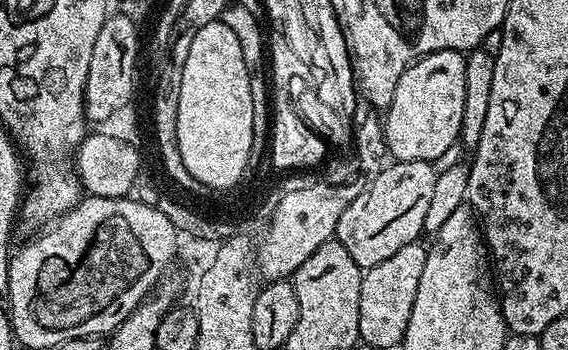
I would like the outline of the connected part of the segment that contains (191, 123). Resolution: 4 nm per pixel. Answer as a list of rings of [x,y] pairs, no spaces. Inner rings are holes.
[[[221,19],[208,22],[196,32],[192,39],[183,74],[177,82],[182,90],[182,112],[178,116],[182,143],[179,144],[180,156],[188,173],[198,176],[199,182],[206,184],[231,184],[238,177],[240,162],[251,162],[250,147],[254,137],[252,126],[252,86],[248,66],[244,62],[244,50],[240,50],[240,41],[236,34]]]

